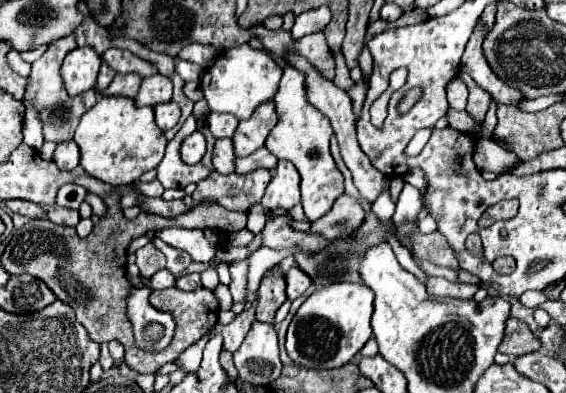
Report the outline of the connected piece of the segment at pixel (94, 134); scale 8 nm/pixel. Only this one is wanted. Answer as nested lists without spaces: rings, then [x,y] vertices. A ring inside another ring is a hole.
[[[100,97],[80,119],[74,141],[80,147],[80,165],[84,171],[108,185],[130,185],[142,173],[156,169],[168,143],[154,121],[154,109],[134,107],[134,101],[126,97]]]

